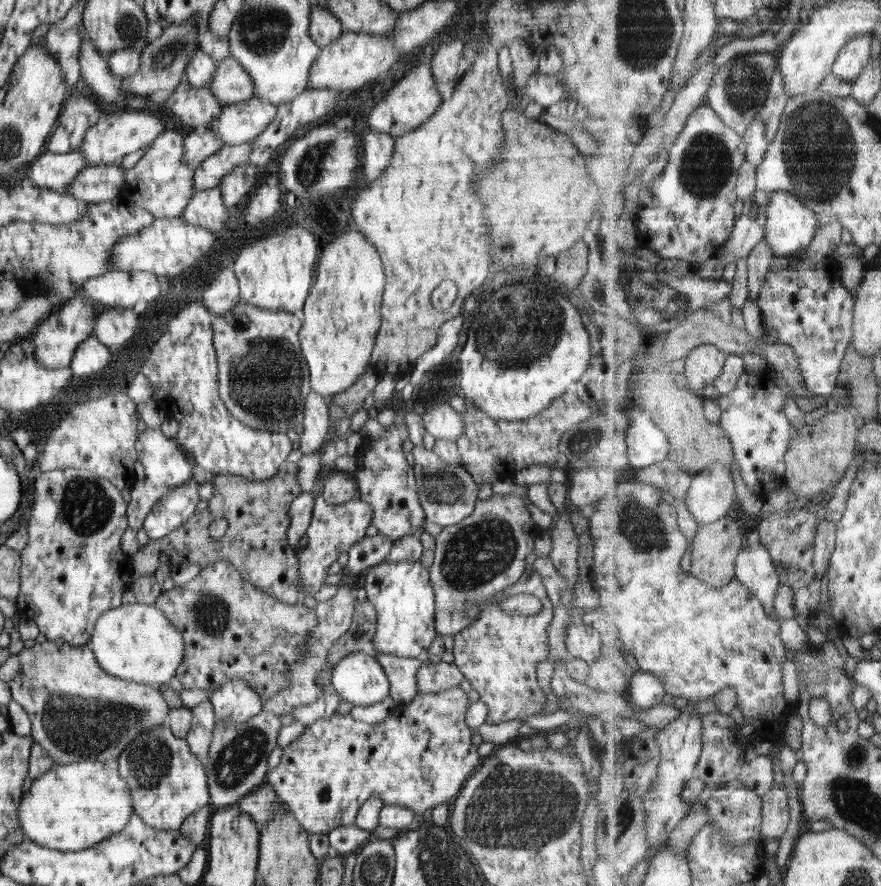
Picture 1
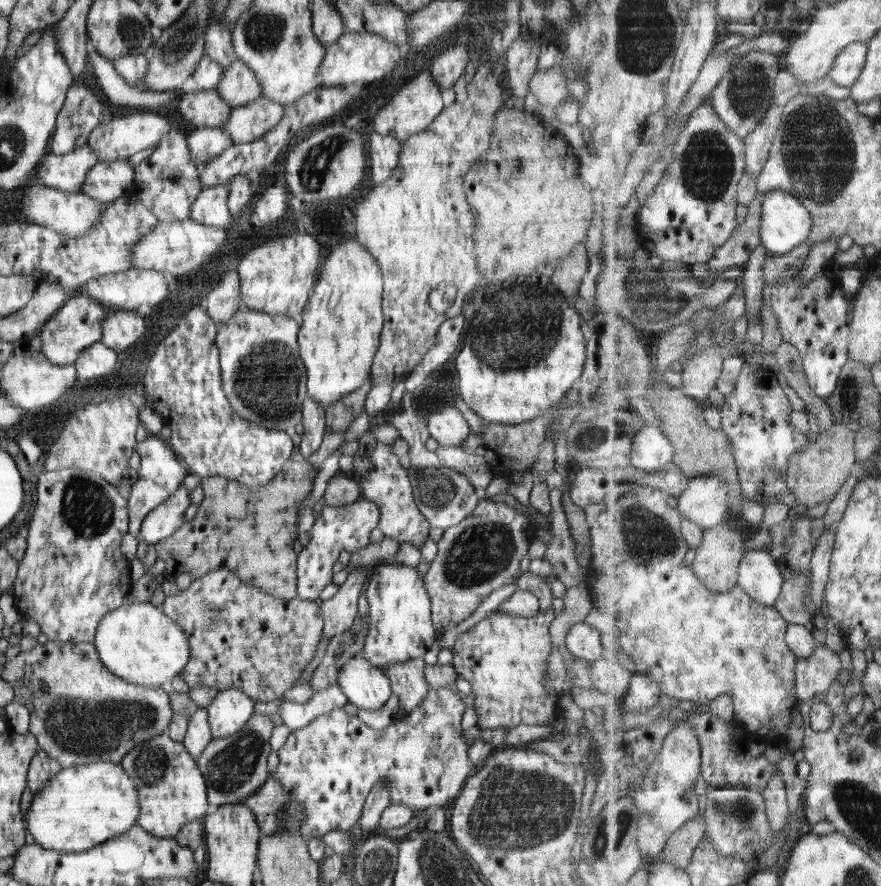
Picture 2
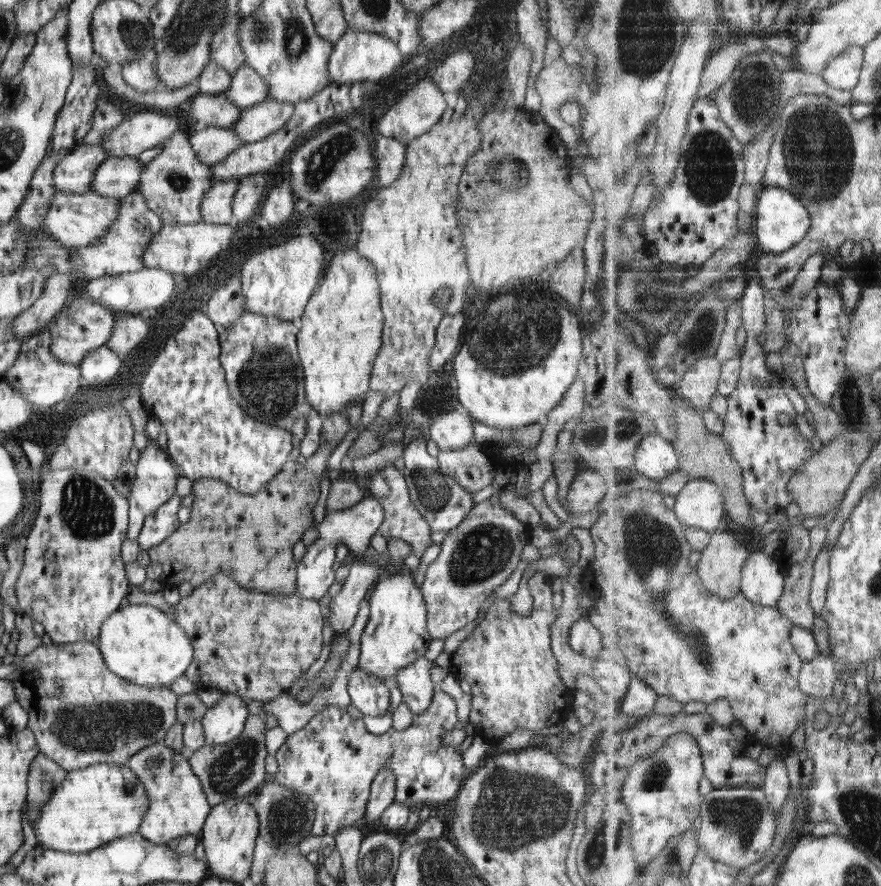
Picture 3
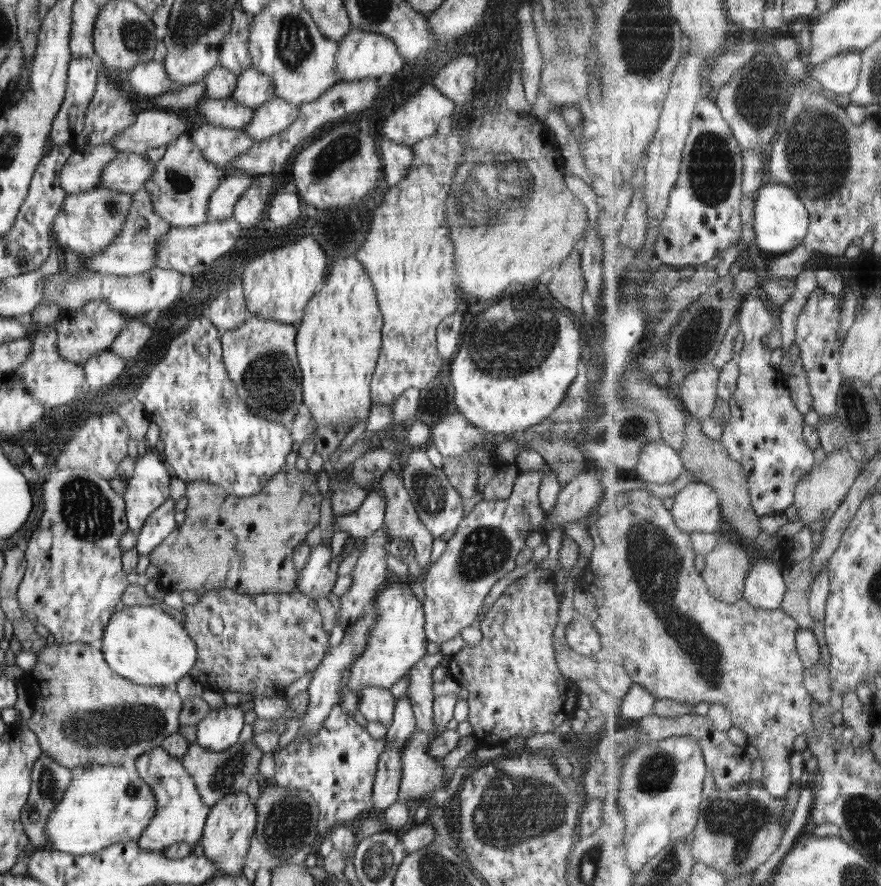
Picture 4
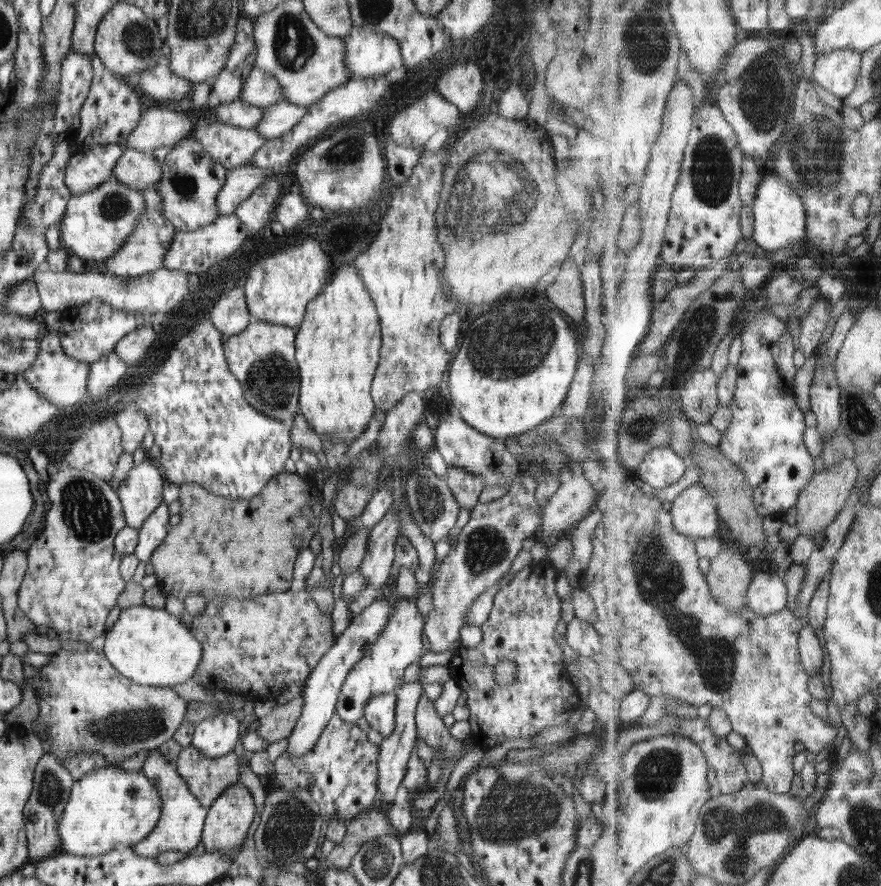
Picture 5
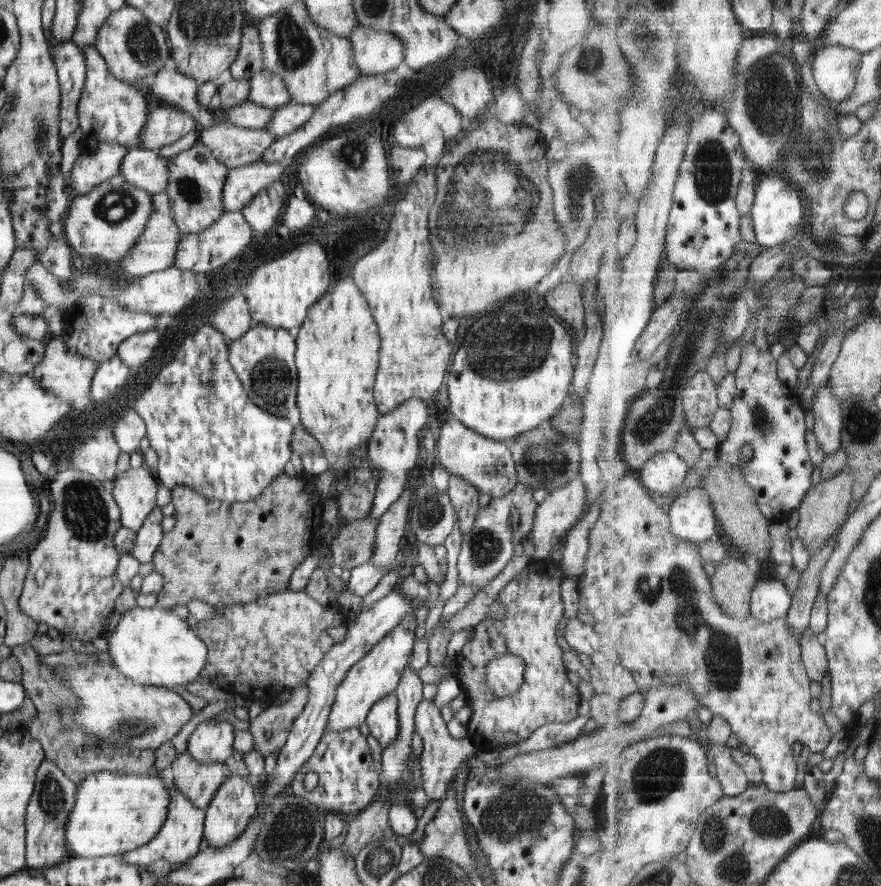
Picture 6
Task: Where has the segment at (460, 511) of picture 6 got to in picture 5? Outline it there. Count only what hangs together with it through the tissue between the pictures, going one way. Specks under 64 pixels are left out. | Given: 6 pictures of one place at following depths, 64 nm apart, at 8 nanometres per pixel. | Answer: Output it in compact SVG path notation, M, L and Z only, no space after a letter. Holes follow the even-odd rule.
M448 465L446 478L452 495L460 503L460 508L467 507L469 514L472 514L475 504L478 503L478 496L485 488L484 478L452 465Z

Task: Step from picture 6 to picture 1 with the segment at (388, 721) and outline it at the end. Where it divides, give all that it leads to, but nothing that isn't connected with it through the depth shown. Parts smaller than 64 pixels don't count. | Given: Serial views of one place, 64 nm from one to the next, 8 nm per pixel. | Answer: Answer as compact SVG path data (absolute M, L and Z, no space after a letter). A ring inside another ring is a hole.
M354 652L333 666L330 687L352 705L368 706L389 695L389 681L382 666L369 652Z

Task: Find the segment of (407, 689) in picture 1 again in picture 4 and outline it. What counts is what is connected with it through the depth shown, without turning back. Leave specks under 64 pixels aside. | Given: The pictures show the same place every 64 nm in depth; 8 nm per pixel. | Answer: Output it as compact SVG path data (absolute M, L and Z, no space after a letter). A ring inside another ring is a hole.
M441 651L432 655L427 653L405 676L408 679L407 696L412 704L418 731L437 737L440 732L433 726L434 682L431 679L431 672L440 665L444 656Z

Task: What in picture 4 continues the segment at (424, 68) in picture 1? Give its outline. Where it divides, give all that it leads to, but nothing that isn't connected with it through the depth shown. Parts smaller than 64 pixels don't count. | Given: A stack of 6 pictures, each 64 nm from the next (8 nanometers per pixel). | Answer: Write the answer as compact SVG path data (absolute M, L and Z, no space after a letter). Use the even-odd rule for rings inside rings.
M426 84L388 116L382 130L384 138L412 147L437 132L444 116L454 114L454 103L435 86Z

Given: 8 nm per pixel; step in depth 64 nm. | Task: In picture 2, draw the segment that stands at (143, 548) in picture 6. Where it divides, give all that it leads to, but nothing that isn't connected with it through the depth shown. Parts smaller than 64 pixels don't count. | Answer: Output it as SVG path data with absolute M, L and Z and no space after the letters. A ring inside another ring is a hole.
M180 485L175 493L146 515L138 537L144 538L146 543L151 545L172 535L187 521L184 514L190 502L190 490Z

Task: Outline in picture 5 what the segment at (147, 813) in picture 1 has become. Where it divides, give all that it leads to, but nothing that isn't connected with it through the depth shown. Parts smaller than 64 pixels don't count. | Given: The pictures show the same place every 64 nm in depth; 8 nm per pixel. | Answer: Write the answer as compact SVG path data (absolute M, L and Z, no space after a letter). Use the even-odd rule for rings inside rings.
M159 749L150 752L150 755L144 759L141 772L154 784L153 786L156 786L157 792L160 794L162 813L160 813L160 819L152 829L152 833L134 846L134 853L140 857L157 858L160 853L174 851L178 854L179 859L188 854L194 854L198 842L202 840L201 834L208 807L202 806L196 796L191 794L186 779L176 771L174 762L168 761Z

